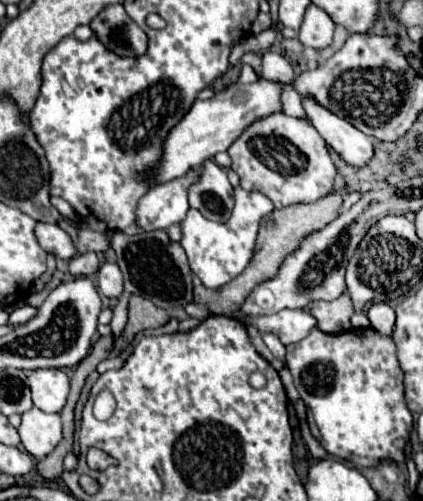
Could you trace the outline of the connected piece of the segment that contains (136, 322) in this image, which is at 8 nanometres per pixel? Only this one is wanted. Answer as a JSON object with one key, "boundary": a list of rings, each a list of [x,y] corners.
{"boundary":[[[133,295],[131,301],[129,301],[129,321],[127,321],[127,327],[123,331],[123,337],[127,341],[133,341],[133,337],[145,329],[157,329],[161,325],[165,325],[169,321],[169,315],[155,307],[151,301],[139,297],[139,295]]]}

